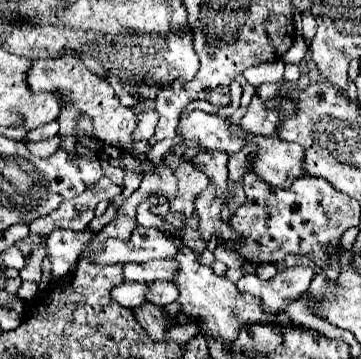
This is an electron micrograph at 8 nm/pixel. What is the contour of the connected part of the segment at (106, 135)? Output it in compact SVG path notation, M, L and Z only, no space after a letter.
M66 54L60 58L34 60L28 72L28 86L32 86L32 92L52 92L52 90L60 92L64 102L72 102L82 114L94 120L96 138L136 156L132 148L134 148L134 130L138 126L138 114L134 114L132 108L122 106L118 102L116 92L110 88L110 84L102 76L96 76L94 72L90 72L78 56Z

